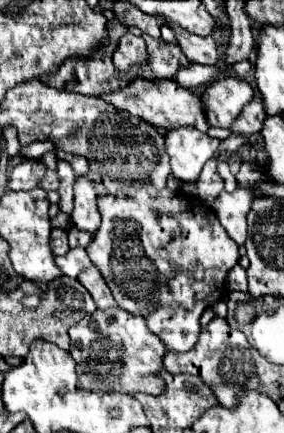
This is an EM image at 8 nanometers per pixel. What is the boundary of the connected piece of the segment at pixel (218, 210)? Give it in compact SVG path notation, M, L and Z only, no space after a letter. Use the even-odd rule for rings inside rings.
M237 187L233 193L221 191L217 201L213 203L213 211L217 219L221 221L221 225L239 246L244 245L247 239L248 225L245 215L249 213L251 201L255 197L261 197L261 193Z

